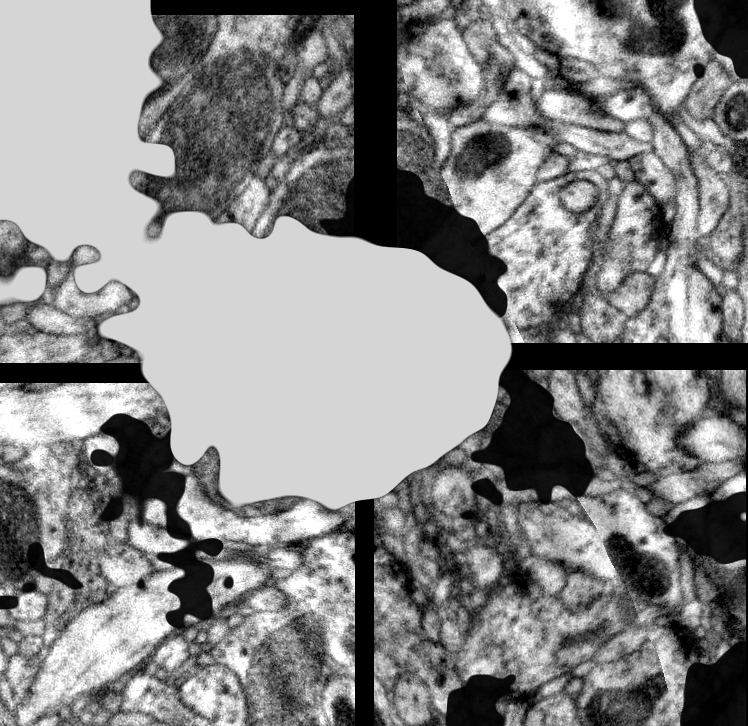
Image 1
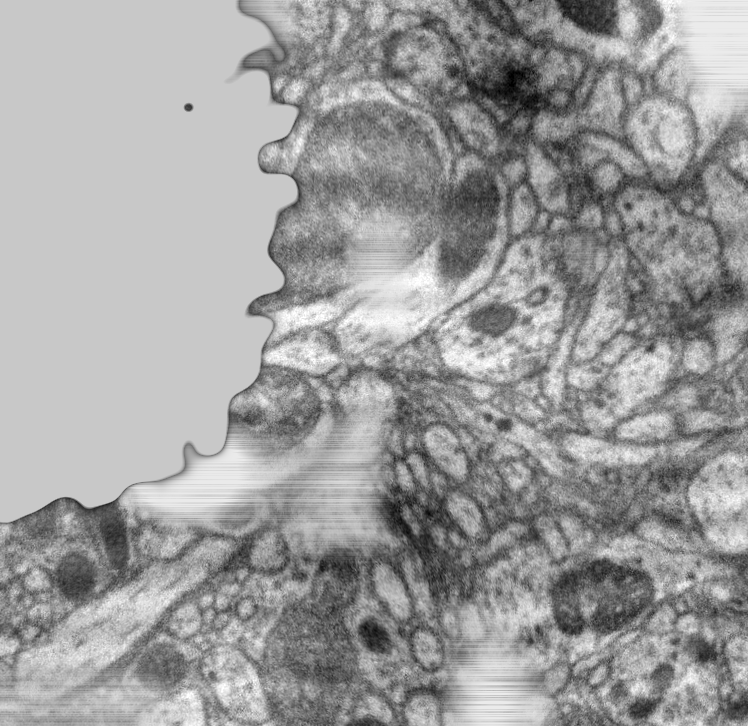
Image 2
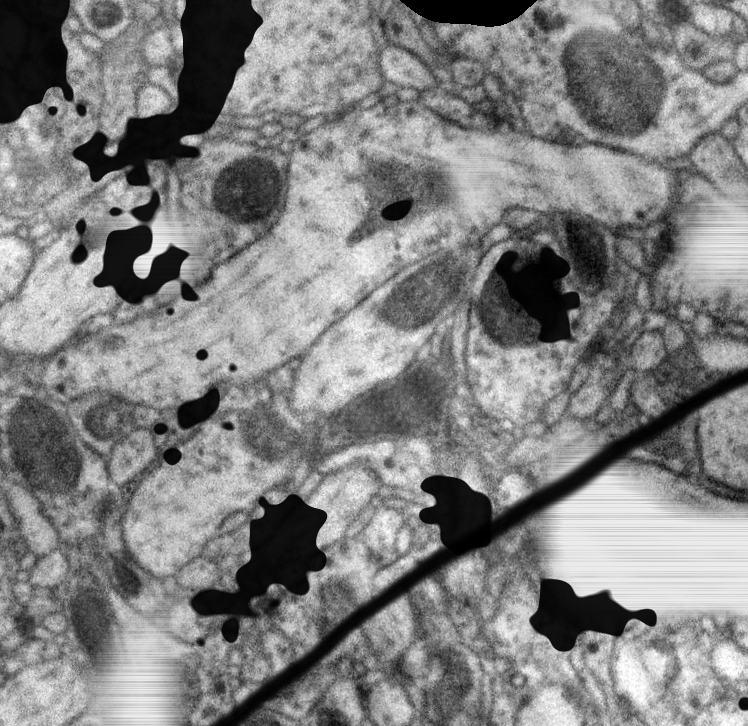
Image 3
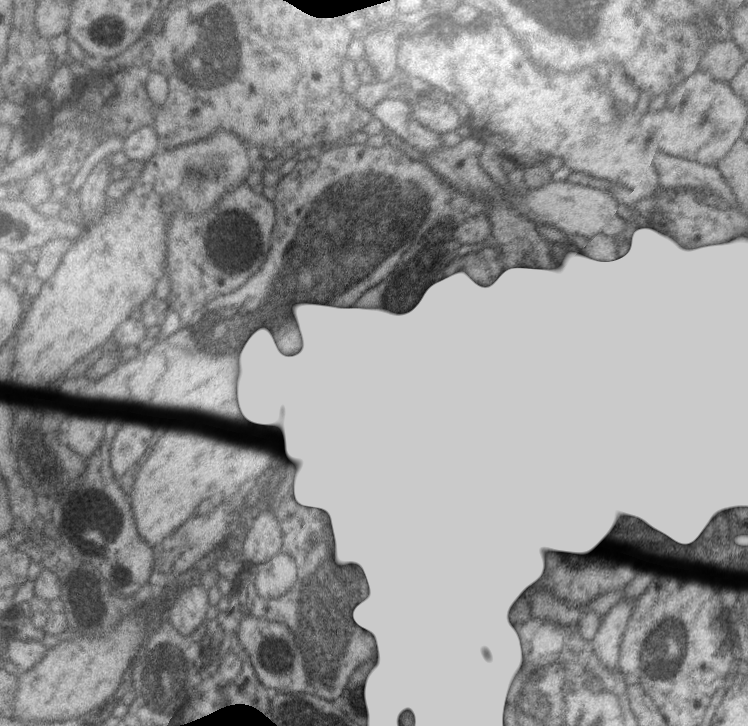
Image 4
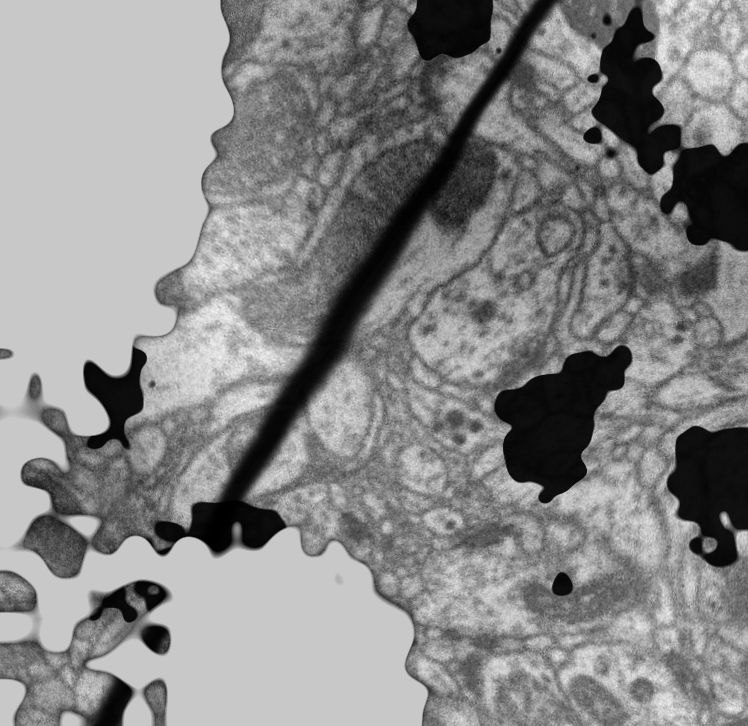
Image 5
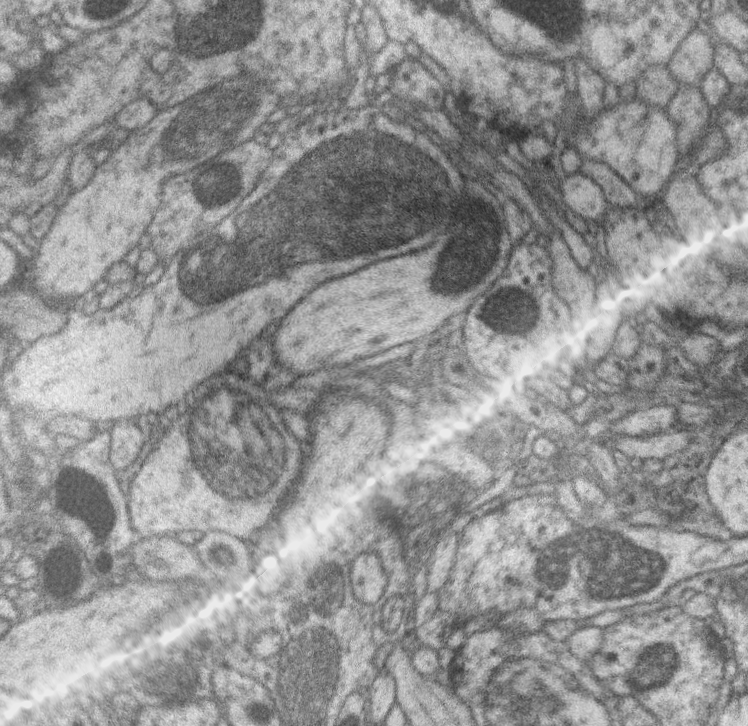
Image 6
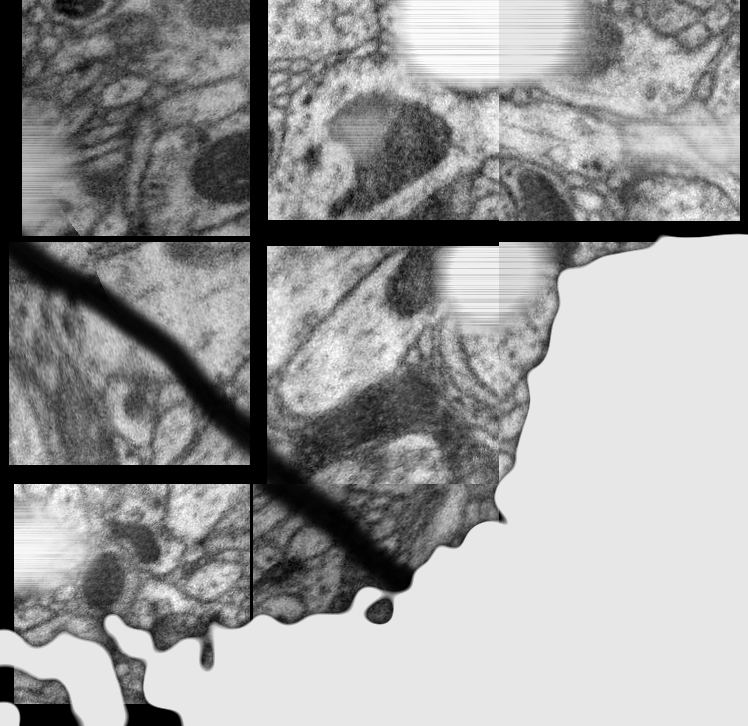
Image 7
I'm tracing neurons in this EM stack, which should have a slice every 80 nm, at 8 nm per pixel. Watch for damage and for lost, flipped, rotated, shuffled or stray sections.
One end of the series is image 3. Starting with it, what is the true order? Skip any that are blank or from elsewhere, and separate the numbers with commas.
3, 7, 4, 6, 2, 5, 1

